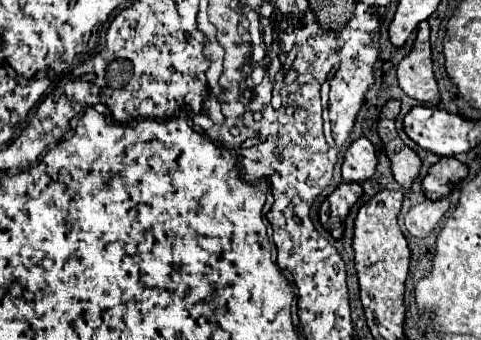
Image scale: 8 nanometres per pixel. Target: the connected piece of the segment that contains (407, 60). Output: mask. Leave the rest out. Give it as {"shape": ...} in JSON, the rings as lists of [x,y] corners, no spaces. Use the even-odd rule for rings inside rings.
{"shape":[[[421,22],[413,50],[399,62],[397,80],[401,90],[421,102],[439,104],[439,88],[433,74],[429,52],[429,22]]]}

